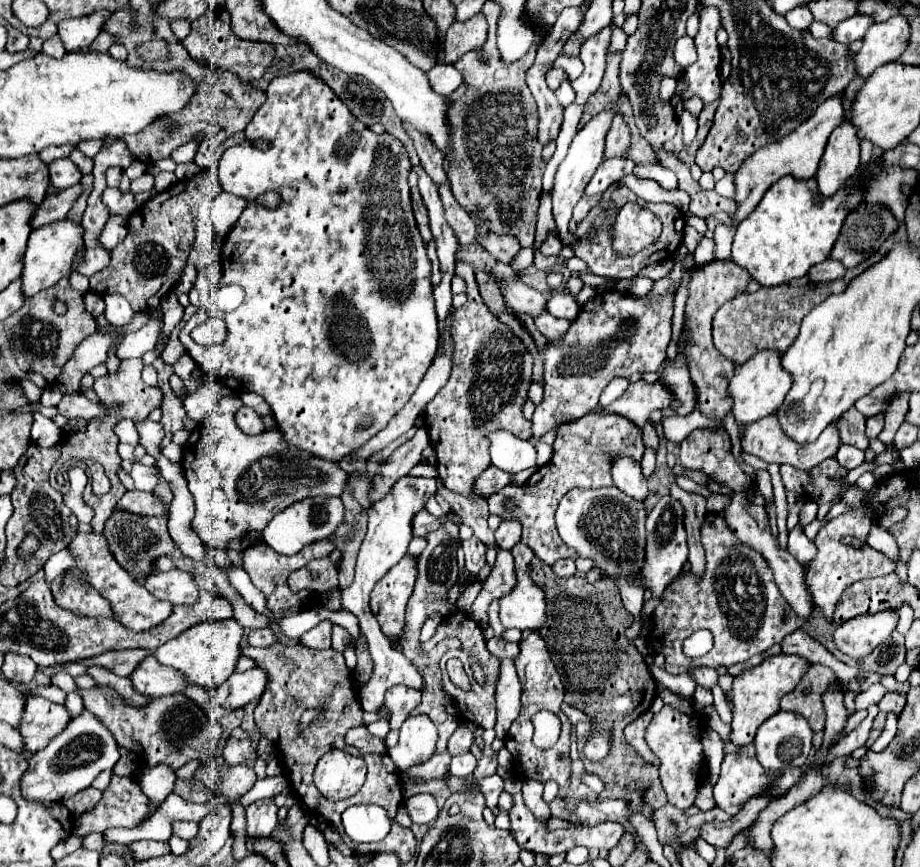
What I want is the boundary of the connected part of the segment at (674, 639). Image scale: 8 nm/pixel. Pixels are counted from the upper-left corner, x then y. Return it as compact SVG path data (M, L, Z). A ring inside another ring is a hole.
M707 513L701 527L701 541L707 555L705 577L701 581L695 579L693 573L679 577L665 589L661 597L663 603L651 617L653 627L649 645L655 653L665 655L665 671L671 675L697 667L717 669L747 661L751 655L767 651L787 633L803 625L803 619L781 597L765 557L737 543L719 513ZM699 629L709 629L713 633L713 649L699 659L687 659L681 651L683 641Z

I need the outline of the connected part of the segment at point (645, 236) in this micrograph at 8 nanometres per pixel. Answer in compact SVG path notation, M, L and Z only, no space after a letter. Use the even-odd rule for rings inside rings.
M625 205L611 227L613 251L617 251L617 255L635 255L647 243L653 243L659 233L661 219L657 219L653 211L641 205Z

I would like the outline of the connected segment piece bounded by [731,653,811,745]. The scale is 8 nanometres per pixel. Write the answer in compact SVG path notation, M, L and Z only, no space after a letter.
M773 655L769 659L765 659L763 663L749 667L745 671L741 671L735 681L733 681L733 691L731 691L731 699L733 699L733 723L731 723L731 739L735 745L749 745L755 739L757 727L773 717L773 713L779 711L779 703L781 697L787 695L789 691L793 691L797 687L797 683L801 681L801 677L805 675L805 671L809 669L809 661L805 657L799 655Z

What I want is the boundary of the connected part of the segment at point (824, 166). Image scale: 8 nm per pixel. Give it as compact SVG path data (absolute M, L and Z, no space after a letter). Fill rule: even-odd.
M843 121L833 129L825 153L817 169L817 185L821 195L833 195L841 183L849 181L859 167L859 135L853 123Z

